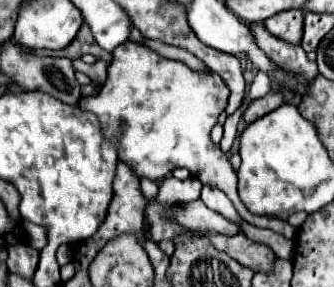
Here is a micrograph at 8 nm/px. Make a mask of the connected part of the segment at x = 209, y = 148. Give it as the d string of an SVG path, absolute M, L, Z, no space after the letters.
M124 42L112 52L112 62L100 94L82 98L78 106L98 116L106 138L120 138L120 160L130 164L140 178L160 180L178 166L188 168L192 176L204 184L218 186L232 200L242 220L260 228L270 228L286 238L296 236L296 228L288 222L262 218L246 210L238 198L238 176L232 164L228 164L228 158L210 140L210 130L226 108L226 82L220 74L198 72L184 62L162 58L142 44Z

